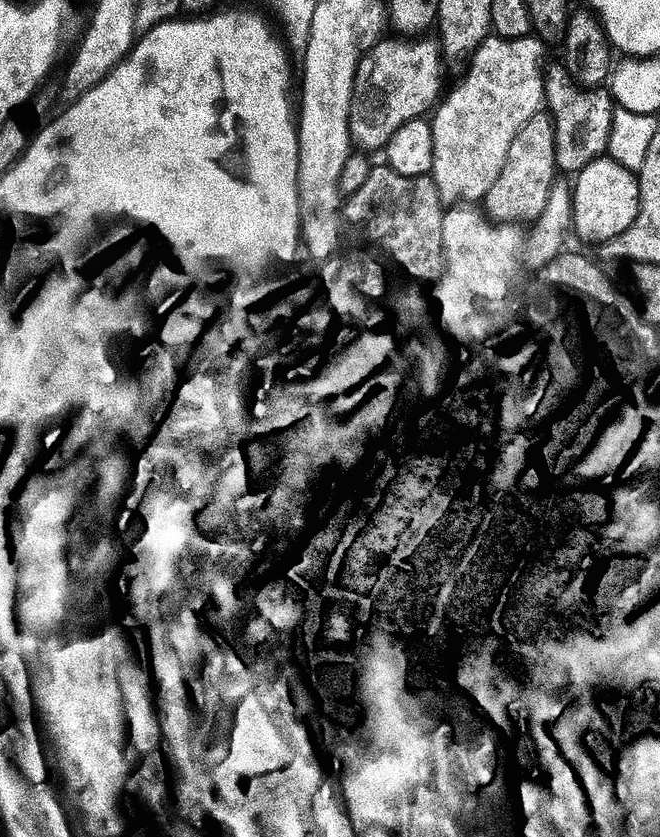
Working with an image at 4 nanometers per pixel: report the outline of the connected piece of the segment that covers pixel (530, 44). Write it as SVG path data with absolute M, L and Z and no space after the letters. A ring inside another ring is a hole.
M492 34L468 60L468 73L460 85L439 101L430 120L434 134L434 166L430 175L445 205L483 201L494 182L498 182L518 130L545 107L544 51L544 41L532 34L520 40Z

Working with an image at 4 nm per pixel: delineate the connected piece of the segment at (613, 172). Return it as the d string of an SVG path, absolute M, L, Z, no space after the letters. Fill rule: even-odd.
M611 158L590 162L590 166L586 166L586 170L582 170L575 177L572 201L575 235L589 240L593 246L605 244L607 240L618 238L618 234L630 230L630 226L634 226L638 218L640 182L637 173L622 167Z

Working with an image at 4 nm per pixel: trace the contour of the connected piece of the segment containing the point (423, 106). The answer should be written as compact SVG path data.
M381 39L360 59L356 75L350 130L353 145L364 154L379 153L406 122L427 117L437 107L445 91L446 63L435 39L388 39Z

